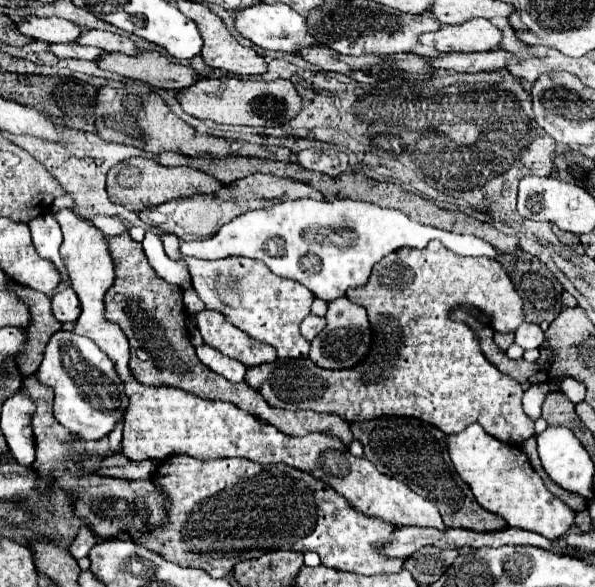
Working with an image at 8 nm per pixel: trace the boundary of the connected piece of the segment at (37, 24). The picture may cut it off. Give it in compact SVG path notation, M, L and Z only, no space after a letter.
M27 16L17 26L19 26L19 32L23 32L25 36L31 36L33 40L41 40L41 42L49 42L49 44L71 44L83 32L83 28L79 24L65 20L65 18Z

